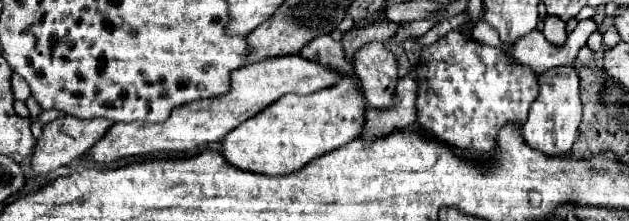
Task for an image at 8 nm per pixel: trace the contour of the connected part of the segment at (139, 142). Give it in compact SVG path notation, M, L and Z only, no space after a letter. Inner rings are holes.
M287 55L287 57L265 59L259 63L249 63L231 73L231 91L223 97L199 99L199 101L175 107L163 123L139 123L139 121L115 123L105 133L105 137L99 143L95 143L91 151L87 151L87 159L93 159L95 163L111 163L123 157L149 155L157 151L193 151L201 145L221 141L237 125L255 117L259 111L269 107L273 101L277 101L285 93L311 95L315 91L331 87L331 83L335 85L339 79L341 75L337 71L331 71L315 61L307 61L299 55Z

